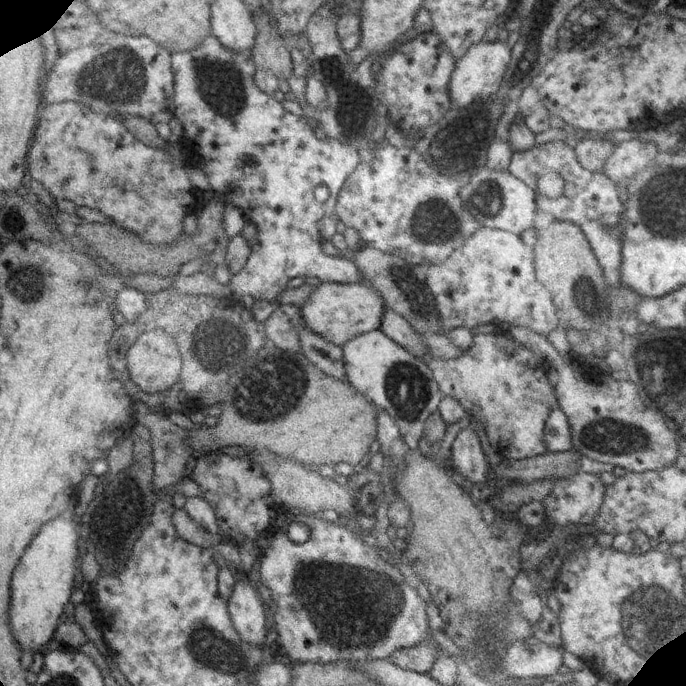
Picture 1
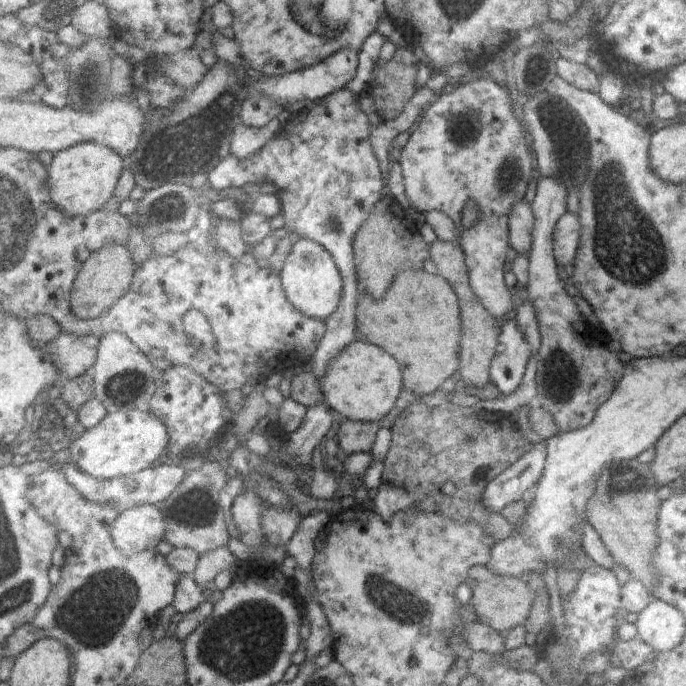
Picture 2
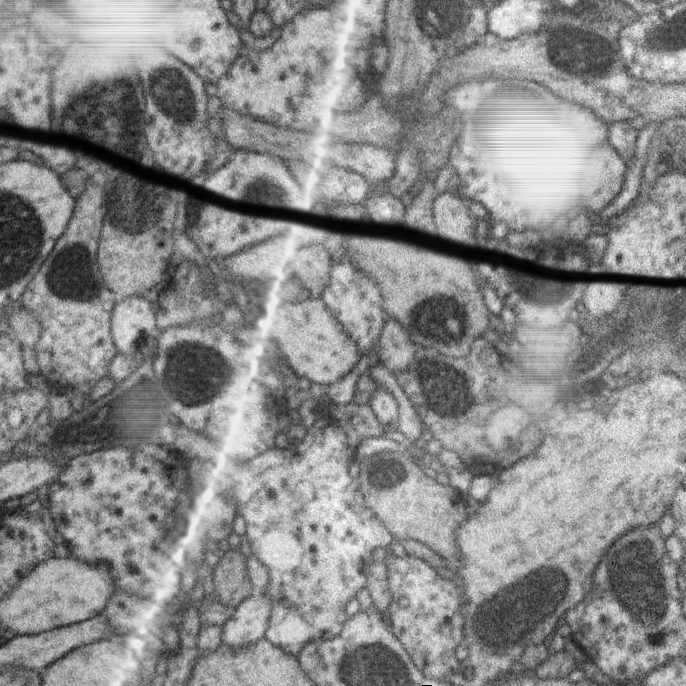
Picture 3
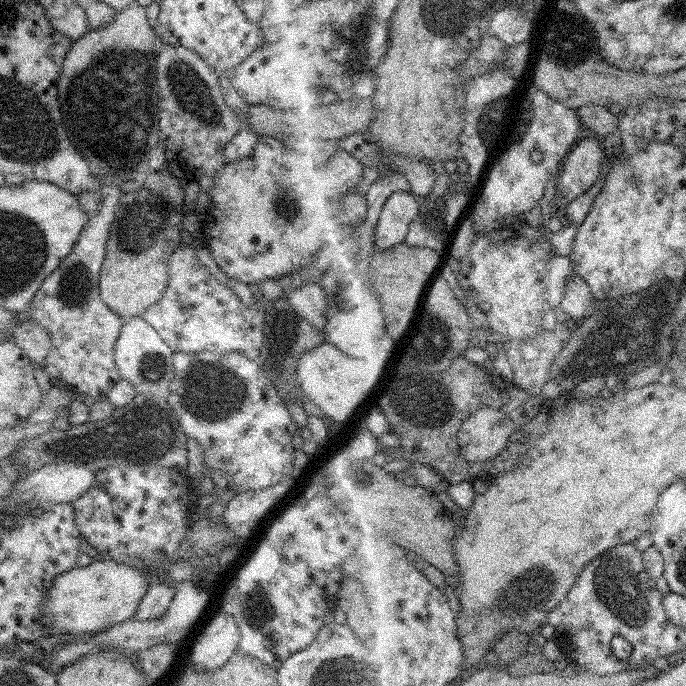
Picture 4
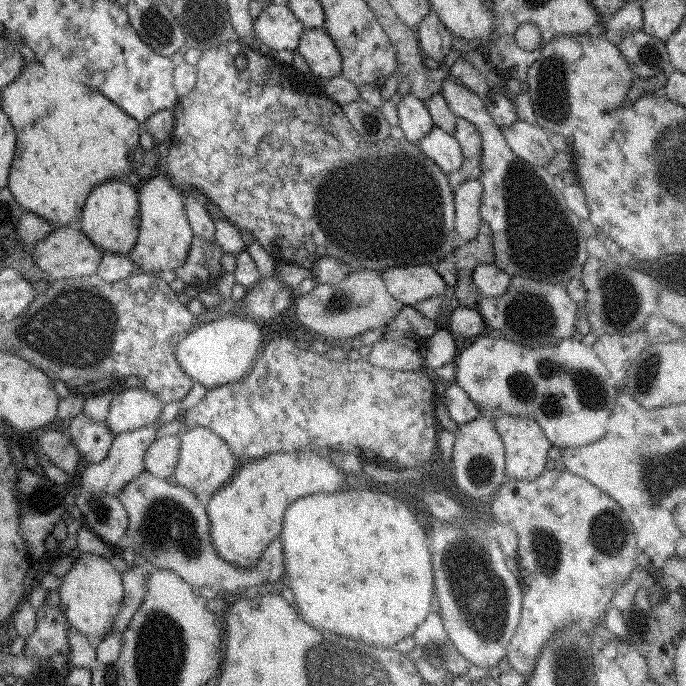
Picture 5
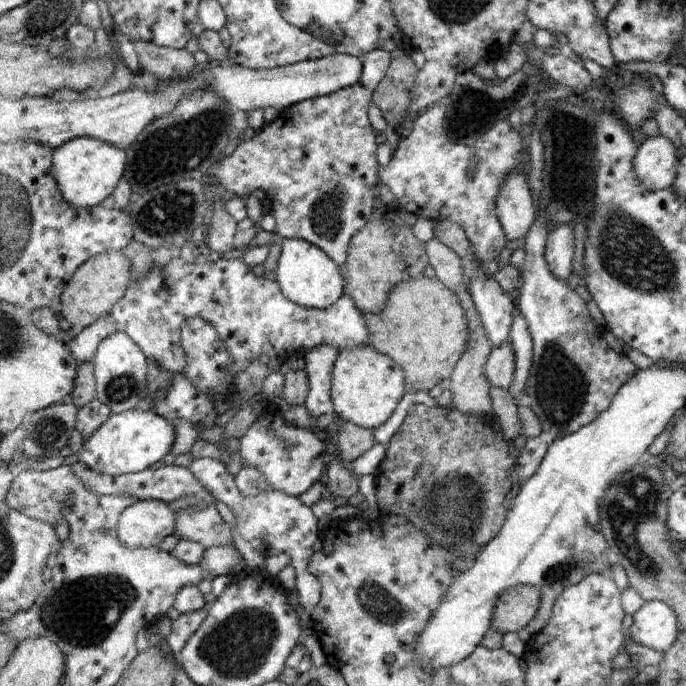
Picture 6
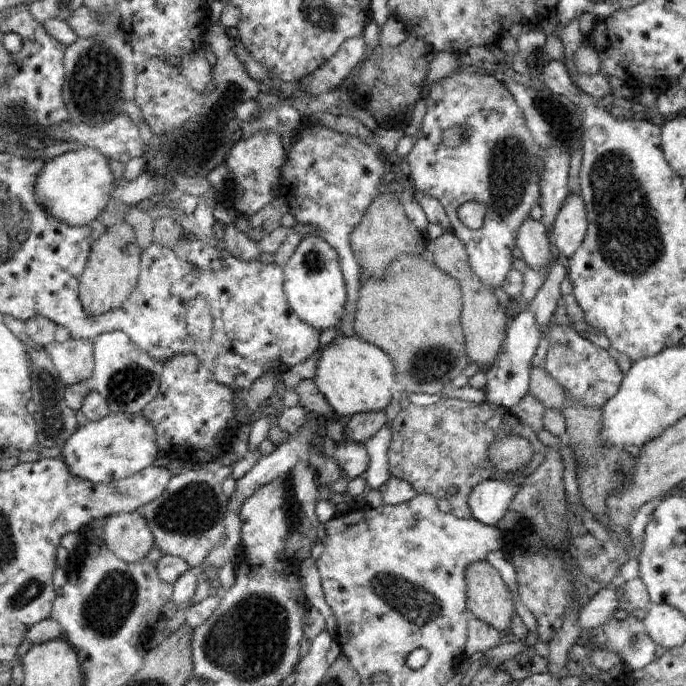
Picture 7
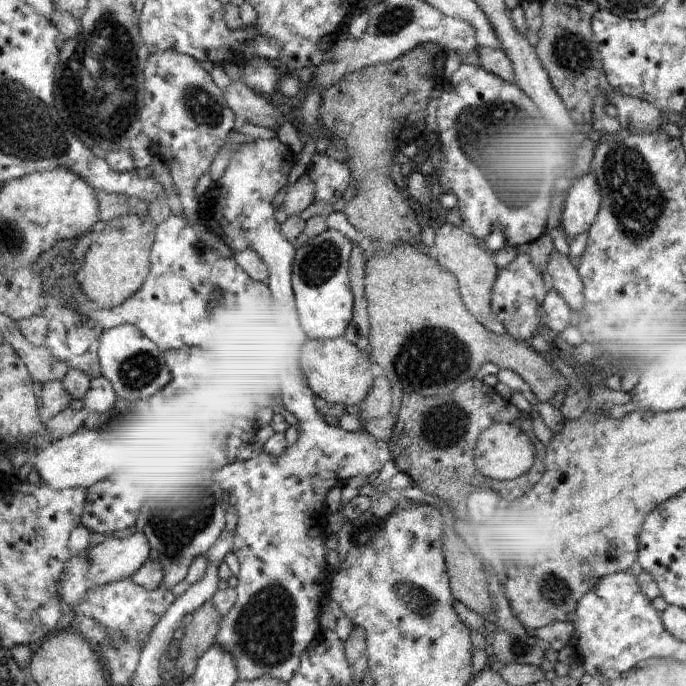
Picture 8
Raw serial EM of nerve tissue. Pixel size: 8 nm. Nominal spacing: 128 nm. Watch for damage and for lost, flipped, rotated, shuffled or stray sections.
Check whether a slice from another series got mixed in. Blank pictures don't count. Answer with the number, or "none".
5

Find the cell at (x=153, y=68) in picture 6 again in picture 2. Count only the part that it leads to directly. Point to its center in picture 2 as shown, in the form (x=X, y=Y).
(x=187, y=69)

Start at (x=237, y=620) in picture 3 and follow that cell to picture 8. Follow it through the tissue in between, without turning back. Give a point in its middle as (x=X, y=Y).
(x=216, y=677)

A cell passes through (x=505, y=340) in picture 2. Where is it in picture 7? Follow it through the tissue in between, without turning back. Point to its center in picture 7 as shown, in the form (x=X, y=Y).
(x=508, y=382)

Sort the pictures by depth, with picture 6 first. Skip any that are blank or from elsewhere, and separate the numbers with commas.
6, 2, 7, 8, 1, 4, 3

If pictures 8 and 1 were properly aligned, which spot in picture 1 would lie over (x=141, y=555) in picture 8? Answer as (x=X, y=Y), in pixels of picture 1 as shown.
(x=364, y=51)

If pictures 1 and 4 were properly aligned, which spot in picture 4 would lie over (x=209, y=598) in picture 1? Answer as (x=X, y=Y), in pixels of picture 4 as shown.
(x=594, y=218)

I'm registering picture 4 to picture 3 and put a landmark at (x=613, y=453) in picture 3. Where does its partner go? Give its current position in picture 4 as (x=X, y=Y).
(x=601, y=463)

